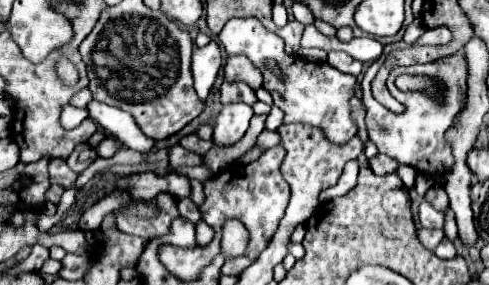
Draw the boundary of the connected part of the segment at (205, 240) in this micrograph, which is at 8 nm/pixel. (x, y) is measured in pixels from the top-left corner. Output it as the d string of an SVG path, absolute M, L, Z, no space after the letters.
M200 220L196 224L196 238L198 238L200 246L208 246L212 242L212 238L214 238L214 230L204 220Z

